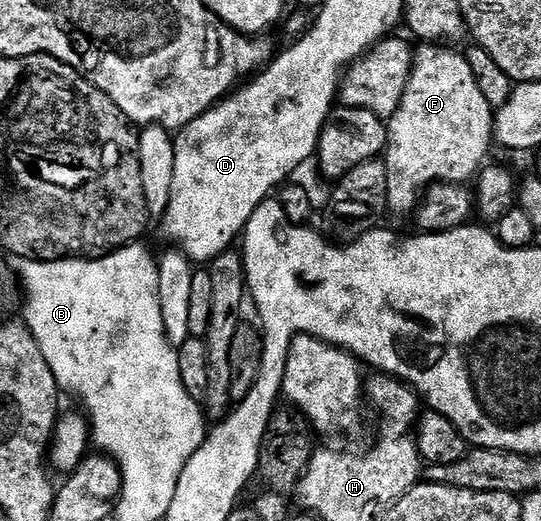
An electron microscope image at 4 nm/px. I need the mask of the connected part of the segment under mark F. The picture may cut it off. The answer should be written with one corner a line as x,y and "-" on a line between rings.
419,45
414,48
411,61
411,76
405,85
405,91
401,97
401,103
397,113
386,120
387,124
387,150
385,152
385,162
387,164
387,205
392,212
403,215
414,212
422,194
433,183
462,183
474,180
478,176
481,168
488,162
487,154
493,148
493,108
489,101
485,101
485,96
481,94
481,89
477,89
477,81
473,78
473,69
469,69
466,54
457,52
447,45

